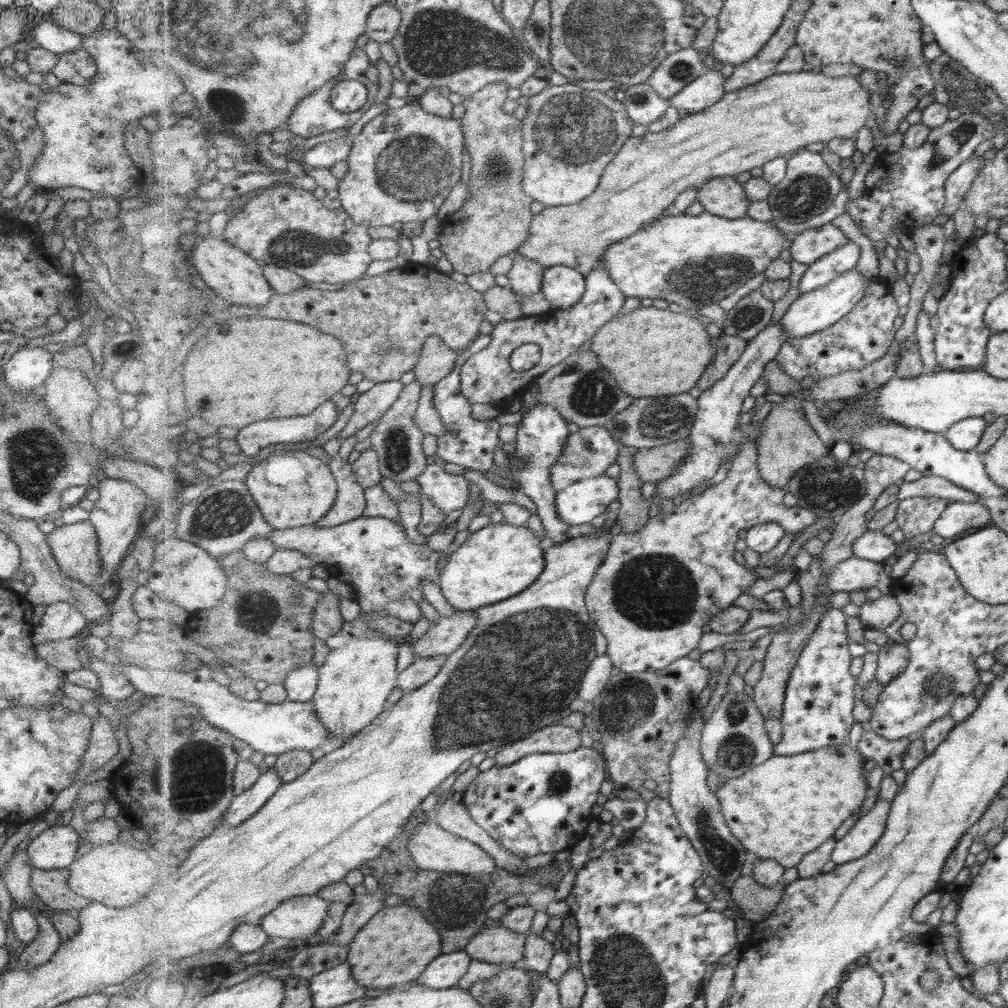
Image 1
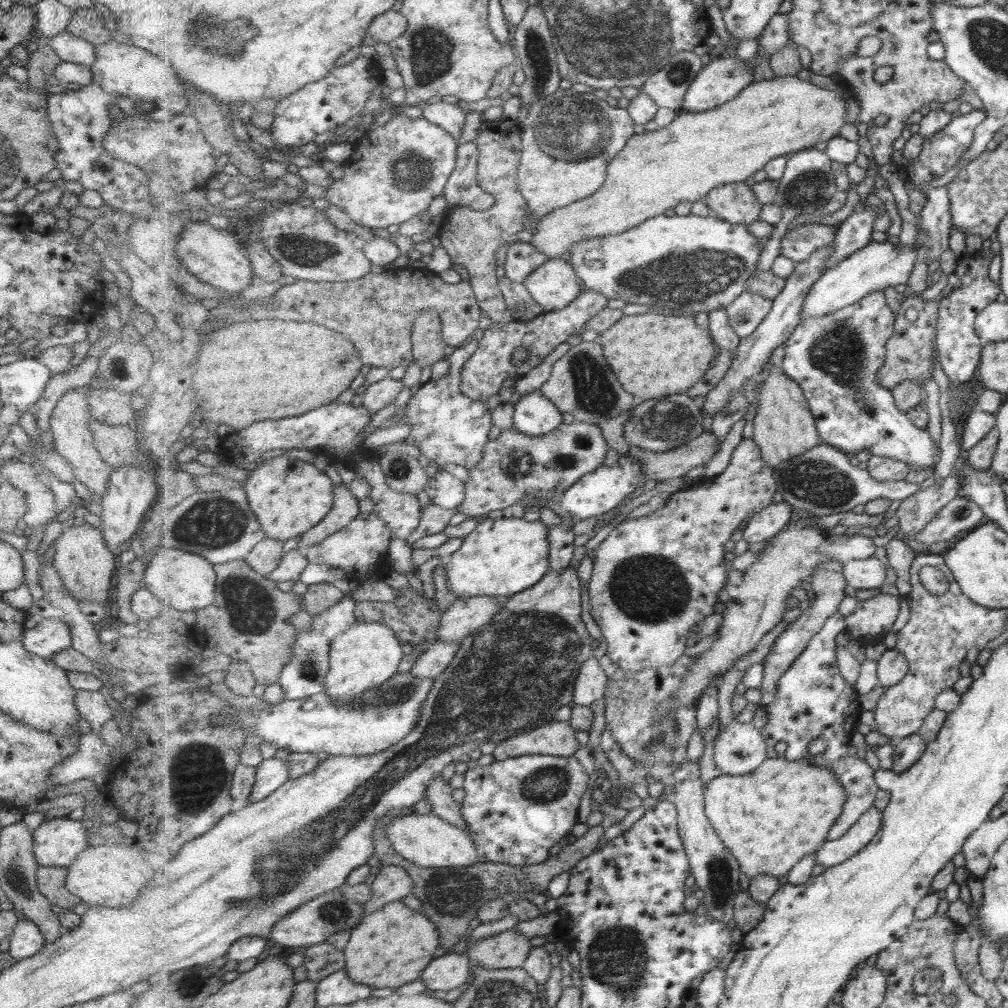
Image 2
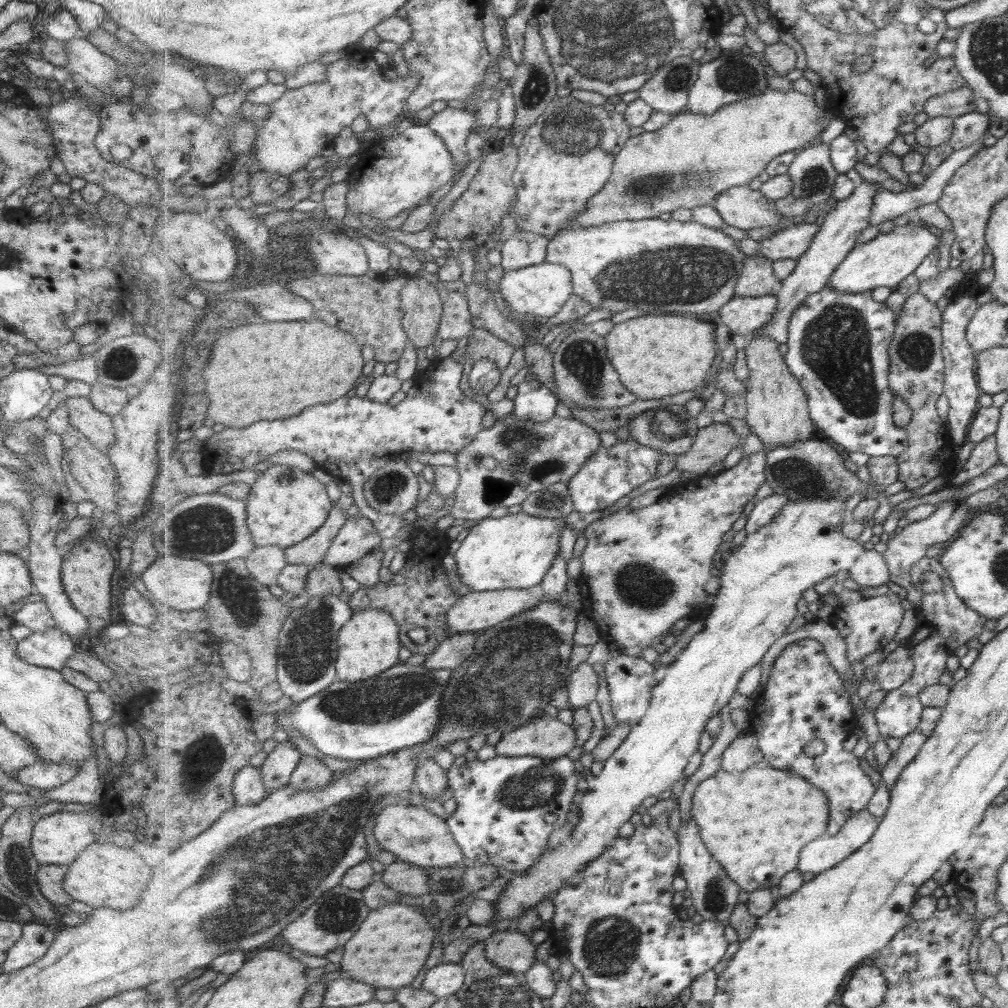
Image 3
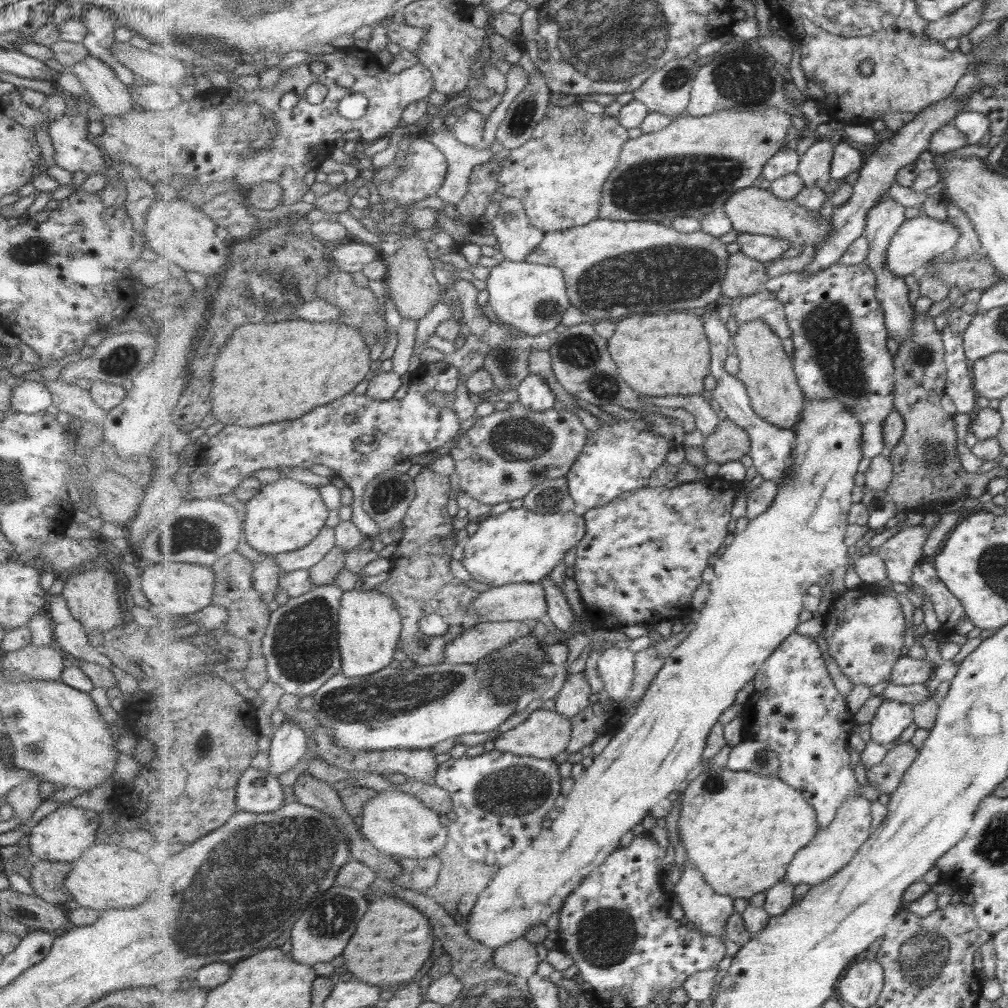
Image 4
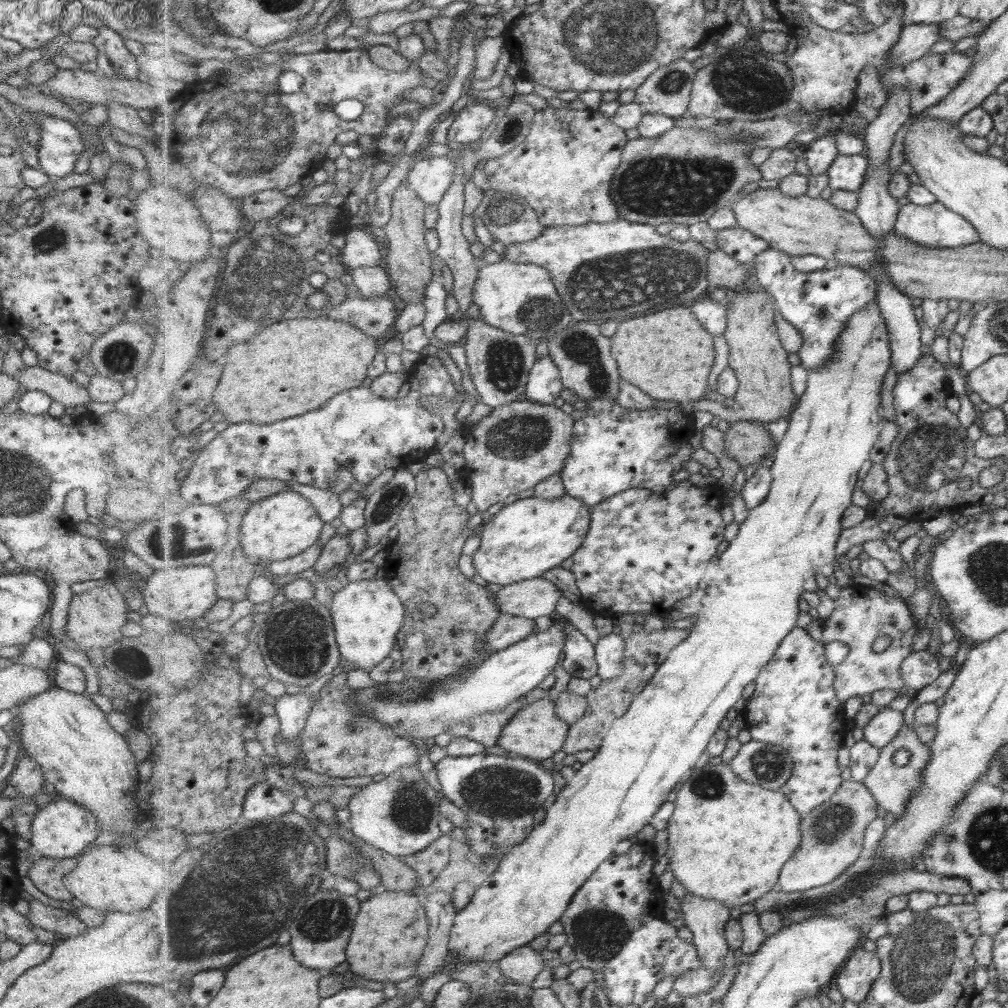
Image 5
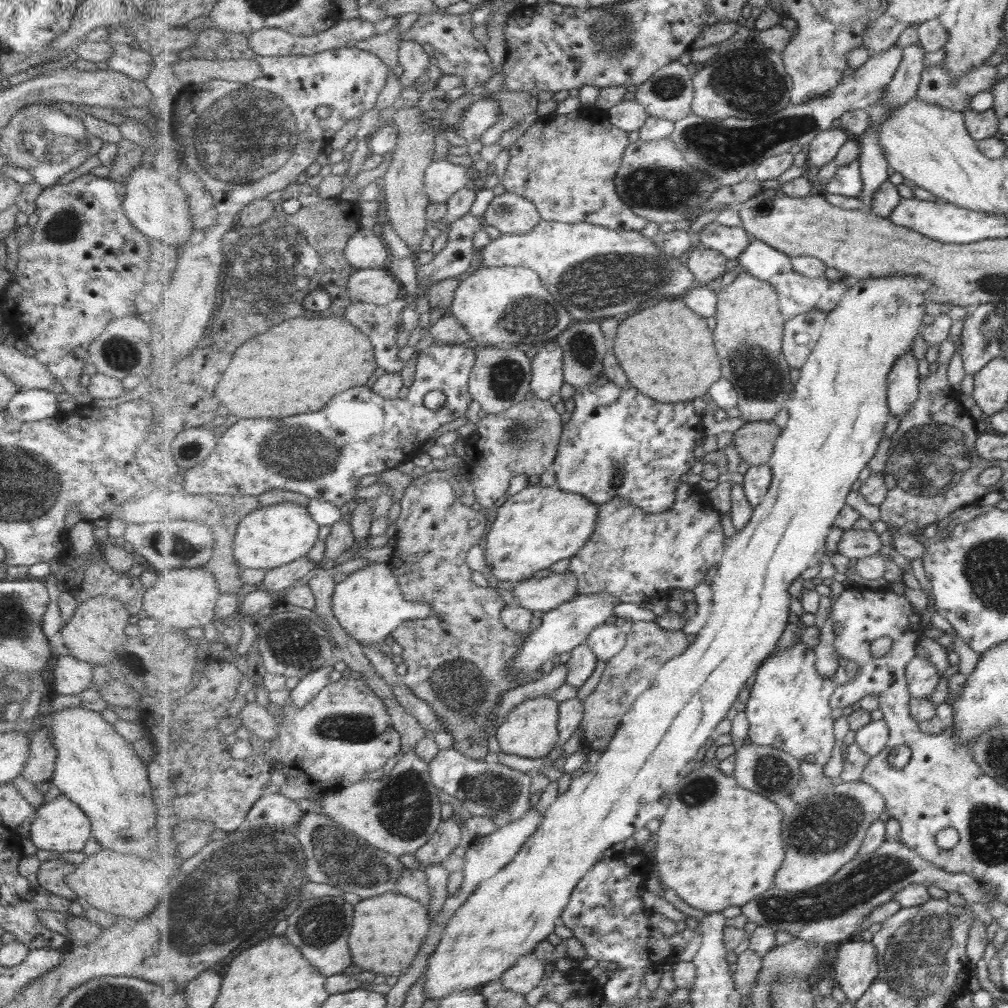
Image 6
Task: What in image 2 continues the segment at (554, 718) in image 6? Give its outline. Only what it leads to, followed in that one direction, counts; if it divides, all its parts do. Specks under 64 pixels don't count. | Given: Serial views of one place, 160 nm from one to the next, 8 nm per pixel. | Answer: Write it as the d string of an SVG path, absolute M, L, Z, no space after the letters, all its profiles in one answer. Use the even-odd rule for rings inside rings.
M555 720L499 743L493 751L494 760L514 759L525 755L553 755L570 757L582 748L577 740L578 730L568 721Z

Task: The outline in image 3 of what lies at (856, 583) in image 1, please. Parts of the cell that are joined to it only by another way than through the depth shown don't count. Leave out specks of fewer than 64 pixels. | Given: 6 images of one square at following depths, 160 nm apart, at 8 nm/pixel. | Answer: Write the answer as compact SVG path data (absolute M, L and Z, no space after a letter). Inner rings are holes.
M874 549L861 556L847 573L859 586L883 586L890 580L890 568L884 554Z

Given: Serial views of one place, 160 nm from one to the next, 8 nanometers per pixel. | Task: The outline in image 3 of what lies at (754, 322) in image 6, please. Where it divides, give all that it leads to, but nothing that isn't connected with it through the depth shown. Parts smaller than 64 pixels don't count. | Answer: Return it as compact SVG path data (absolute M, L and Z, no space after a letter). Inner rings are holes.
M767 335L749 338L747 343L744 348L749 370L748 381L745 382L748 406L746 423L759 437L766 452L810 440L814 421L810 416L806 391L790 371L785 356L779 352L779 343Z

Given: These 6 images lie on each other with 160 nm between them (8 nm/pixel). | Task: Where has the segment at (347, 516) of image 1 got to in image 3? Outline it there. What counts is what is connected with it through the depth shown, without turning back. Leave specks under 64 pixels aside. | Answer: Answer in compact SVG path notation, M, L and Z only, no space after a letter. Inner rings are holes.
M335 503L326 523L314 535L285 549L287 563L311 567L322 563L346 520L345 508Z

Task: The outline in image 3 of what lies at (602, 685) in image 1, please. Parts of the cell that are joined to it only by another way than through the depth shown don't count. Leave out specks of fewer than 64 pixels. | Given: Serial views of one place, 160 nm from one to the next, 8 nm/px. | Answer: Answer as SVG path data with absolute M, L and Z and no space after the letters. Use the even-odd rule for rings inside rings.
M583 661L572 672L567 691L572 710L589 706L597 698L600 671L599 667Z

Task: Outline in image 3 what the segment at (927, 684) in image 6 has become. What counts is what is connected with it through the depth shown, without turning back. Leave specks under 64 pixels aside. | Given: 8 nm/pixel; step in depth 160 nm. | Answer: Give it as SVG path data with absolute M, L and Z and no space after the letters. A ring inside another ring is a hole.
M904 643L891 651L876 669L876 682L887 692L900 688L913 676L914 660Z

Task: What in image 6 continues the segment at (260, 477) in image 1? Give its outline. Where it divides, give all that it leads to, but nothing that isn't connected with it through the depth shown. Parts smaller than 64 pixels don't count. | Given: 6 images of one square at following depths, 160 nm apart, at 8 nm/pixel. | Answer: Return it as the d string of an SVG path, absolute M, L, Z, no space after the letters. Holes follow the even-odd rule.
M281 502L260 506L242 520L235 537L234 552L239 566L246 568L277 568L308 557L318 544L321 525L311 516L307 506L295 502Z

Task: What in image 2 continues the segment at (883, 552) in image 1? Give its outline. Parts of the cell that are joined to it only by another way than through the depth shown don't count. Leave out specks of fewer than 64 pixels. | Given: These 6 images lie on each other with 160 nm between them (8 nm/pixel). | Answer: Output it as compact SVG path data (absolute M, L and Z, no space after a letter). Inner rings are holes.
M805 521L789 523L779 534L773 538L772 544L760 553L754 564L744 570L742 579L734 585L727 585L720 601L726 605L724 621L718 630L710 647L696 655L696 661L689 666L690 676L683 682L676 696L676 704L691 705L695 709L709 689L709 685L720 687L723 676L728 674L730 668L757 648L763 637L769 634L782 622L787 610L787 598L791 592L801 586L803 582L810 581L814 572L823 561L835 559L844 564L853 560L862 560L872 557L877 546L872 539L859 534L835 538L829 529L814 527Z

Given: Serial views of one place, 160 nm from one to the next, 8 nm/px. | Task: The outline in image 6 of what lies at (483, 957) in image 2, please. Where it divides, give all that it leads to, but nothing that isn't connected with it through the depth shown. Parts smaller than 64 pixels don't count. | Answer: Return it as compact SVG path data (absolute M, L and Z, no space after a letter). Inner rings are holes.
M531 954L523 956L517 961L515 967L502 975L501 979L505 988L527 995L542 984L543 980L549 976L547 972L550 969L551 966L547 966L535 954Z

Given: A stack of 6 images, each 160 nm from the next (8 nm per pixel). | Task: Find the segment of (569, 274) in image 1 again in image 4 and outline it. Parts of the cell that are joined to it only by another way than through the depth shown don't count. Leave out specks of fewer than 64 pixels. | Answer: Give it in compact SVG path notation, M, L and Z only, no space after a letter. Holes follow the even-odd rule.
M504 259L500 265L490 269L486 290L491 313L525 335L535 336L555 330L563 322L567 308L572 305L563 269L546 264Z

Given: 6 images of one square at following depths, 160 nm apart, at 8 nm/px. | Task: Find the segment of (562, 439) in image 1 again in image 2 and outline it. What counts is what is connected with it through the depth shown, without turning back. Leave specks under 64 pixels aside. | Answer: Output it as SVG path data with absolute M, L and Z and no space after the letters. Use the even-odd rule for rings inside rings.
M541 390L520 397L515 405L514 429L527 436L547 436L563 425L563 413ZM561 518L560 525L551 527L548 536L550 537L550 570L563 572L571 562L573 562L573 553L575 552L575 532L573 526L577 524L577 520L573 522L571 519Z

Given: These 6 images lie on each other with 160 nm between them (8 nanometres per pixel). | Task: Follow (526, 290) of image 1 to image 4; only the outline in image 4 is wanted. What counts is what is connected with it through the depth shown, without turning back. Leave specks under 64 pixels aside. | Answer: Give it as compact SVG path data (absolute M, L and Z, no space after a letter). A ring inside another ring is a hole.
M507 196L501 199L497 215L488 224L488 227L493 228L494 236L500 244L500 250L505 259L515 262L526 261L527 255L541 245L545 238L545 233L530 221L521 201L521 199Z

